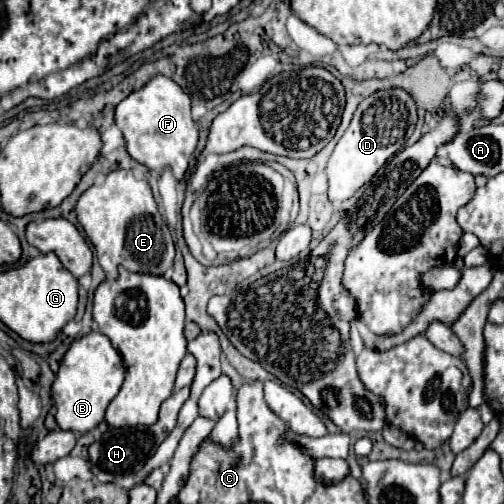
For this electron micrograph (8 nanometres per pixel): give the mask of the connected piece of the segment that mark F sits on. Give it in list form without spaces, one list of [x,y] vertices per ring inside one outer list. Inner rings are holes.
[[[156,75],[140,91],[128,95],[116,107],[116,125],[126,139],[132,159],[146,165],[158,175],[170,167],[174,177],[184,179],[194,149],[198,145],[198,129],[190,117],[190,97],[168,77]]]

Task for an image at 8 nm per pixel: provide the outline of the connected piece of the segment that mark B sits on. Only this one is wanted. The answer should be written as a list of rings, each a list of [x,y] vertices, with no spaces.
[[[90,333],[76,339],[62,359],[52,385],[52,399],[56,405],[56,421],[64,431],[88,433],[104,419],[106,407],[118,395],[124,381],[124,365],[120,353],[112,347],[110,339],[100,333]]]

